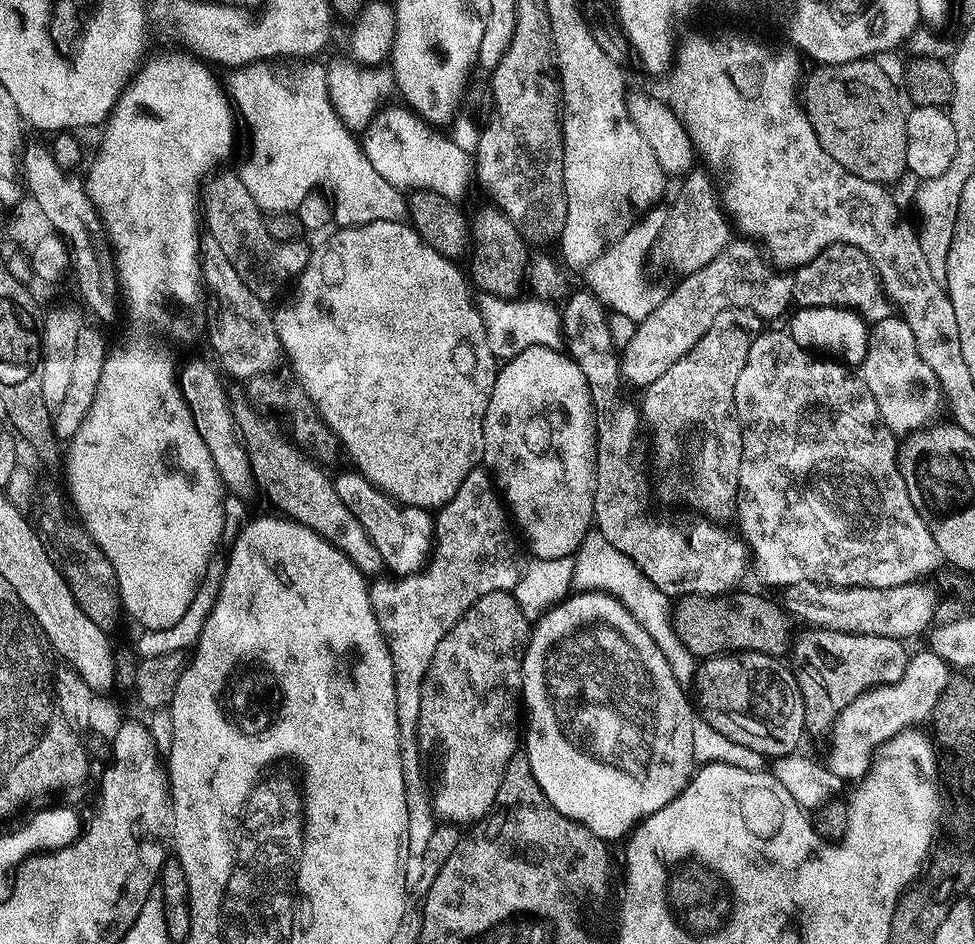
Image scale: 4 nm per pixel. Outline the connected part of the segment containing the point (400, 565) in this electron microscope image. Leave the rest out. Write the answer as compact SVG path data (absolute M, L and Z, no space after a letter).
M355 470L335 477L334 483L342 502L346 502L346 510L358 518L370 542L376 547L376 556L384 559L385 566L392 571L389 573L397 577L410 576L428 564L434 548L434 516L429 509L397 504Z

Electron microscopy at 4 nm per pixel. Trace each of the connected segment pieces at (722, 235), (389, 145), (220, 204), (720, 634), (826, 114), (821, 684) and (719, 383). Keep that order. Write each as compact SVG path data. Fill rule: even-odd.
M693 170L683 177L682 183L684 185L681 186L672 209L668 216L666 212L663 217L660 233L650 253L651 263L669 268L676 278L694 274L694 270L702 270L702 266L706 266L706 262L714 262L714 258L718 258L718 254L730 242L730 221L709 173Z
M405 105L383 107L374 114L366 129L362 132L361 148L374 167L386 182L403 192L429 191L446 197L447 200L460 202L473 185L475 177L475 159L469 152L462 150L451 137L440 135L437 129L427 125L420 117Z
M239 175L218 176L207 183L202 196L202 220L207 235L222 246L222 254L226 254L226 258L230 258L230 266L238 270L238 278L242 278L242 282L246 282L246 286L250 286L262 301L272 302L287 284L289 287L302 270L306 270L310 248L304 245L303 239L278 242L270 238L265 213L260 211L254 198L250 198L250 190L246 190Z
M733 590L722 596L679 597L670 616L671 627L676 627L675 639L680 640L682 646L686 646L686 650L690 650L697 658L723 656L729 652L761 652L767 656L783 657L789 651L790 637L793 635L792 628L788 625L789 613L777 601L776 605L774 601L767 600L756 592L744 591Z
M865 58L842 62L841 64L826 64L813 67L813 72L809 76L807 73L802 84L802 103L804 113L810 118L810 126L814 126L814 134L818 134L818 142L822 142L822 150L826 150L826 154L830 154L830 158L834 158L834 162L838 162L843 168L850 170L850 174L858 174L858 178L866 178L866 182L892 186L895 180L902 179L904 174L906 175L909 171L907 164L907 115L906 108L900 105L900 96L896 93L891 78L875 64L876 62L875 59Z
M808 626L804 630L791 645L790 664L796 685L804 696L804 727L809 733L827 733L840 711L854 702L854 698L870 688L898 682L908 665L909 649L904 649L905 645L894 638L850 634L817 626Z
M731 308L730 310L722 310L722 314L718 314L718 318L714 318L714 322L710 326L710 330L706 330L706 334L702 334L702 338L698 338L698 342L690 351L678 362L674 362L674 366L670 366L670 370L666 370L666 374L662 374L658 378L654 378L654 382L647 385L644 392L644 408L642 404L642 424L652 435L652 476L656 479L656 492L668 504L685 504L688 508L693 508L703 519L711 522L728 522L724 520L732 520L736 515L736 501L740 491L740 467L742 466L742 434L740 433L740 419L736 413L734 406L734 382L738 382L738 374L742 374L742 366L746 366L746 354L750 354L750 346L752 339L758 335L758 317L748 308Z

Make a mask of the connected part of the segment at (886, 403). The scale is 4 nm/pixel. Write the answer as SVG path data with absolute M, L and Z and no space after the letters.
M899 315L882 318L882 322L871 325L870 331L868 349L864 352L864 361L858 367L858 375L870 390L874 402L878 402L880 417L889 430L894 434L907 433L921 423L920 416L931 414L932 403L938 400L940 383L934 378L934 370L922 362L914 334L910 334L910 326L906 326Z

